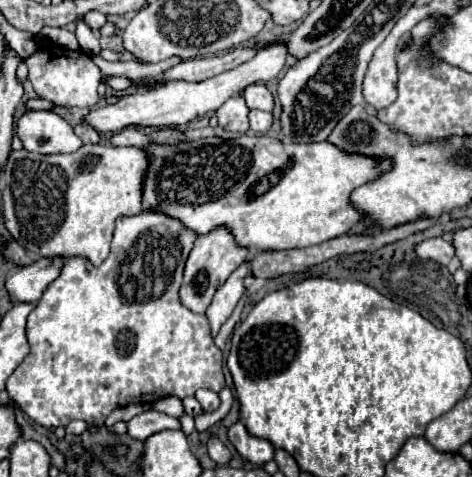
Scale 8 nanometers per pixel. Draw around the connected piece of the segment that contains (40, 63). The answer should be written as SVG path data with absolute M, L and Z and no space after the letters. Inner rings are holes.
M44 47L36 51L32 57L26 59L28 65L28 79L34 85L38 97L54 103L56 107L80 107L88 109L98 103L98 85L102 81L100 69L88 59L78 59L76 51L60 49L60 47Z

